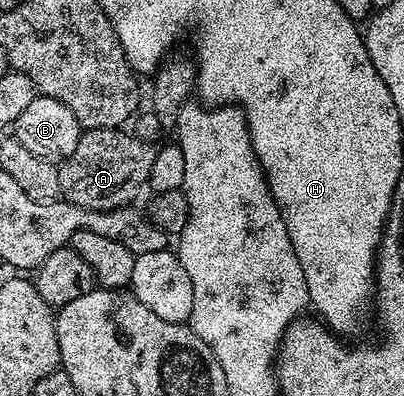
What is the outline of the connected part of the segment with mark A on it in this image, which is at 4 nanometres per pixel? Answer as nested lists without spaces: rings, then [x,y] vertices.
[[[126,129],[83,130],[77,148],[68,158],[58,163],[59,192],[64,202],[72,202],[86,210],[112,210],[126,206],[131,197],[147,186],[149,168],[153,168],[147,142],[126,134]]]

